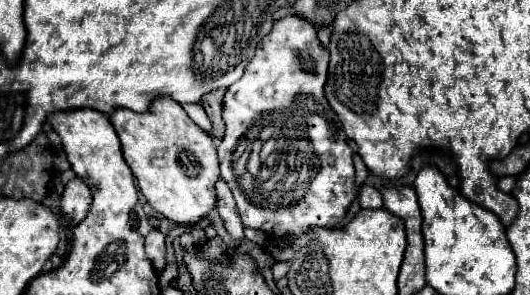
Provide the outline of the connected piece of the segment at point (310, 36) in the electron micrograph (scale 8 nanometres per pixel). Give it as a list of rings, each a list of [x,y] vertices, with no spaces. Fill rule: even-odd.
[[[286,16],[278,20],[270,36],[258,44],[244,76],[226,90],[222,112],[226,134],[218,146],[220,176],[232,188],[244,226],[264,230],[270,238],[302,234],[312,226],[336,226],[344,220],[354,200],[352,150],[340,120],[324,98],[326,74],[328,52],[318,40],[316,28],[306,24],[302,16]]]

